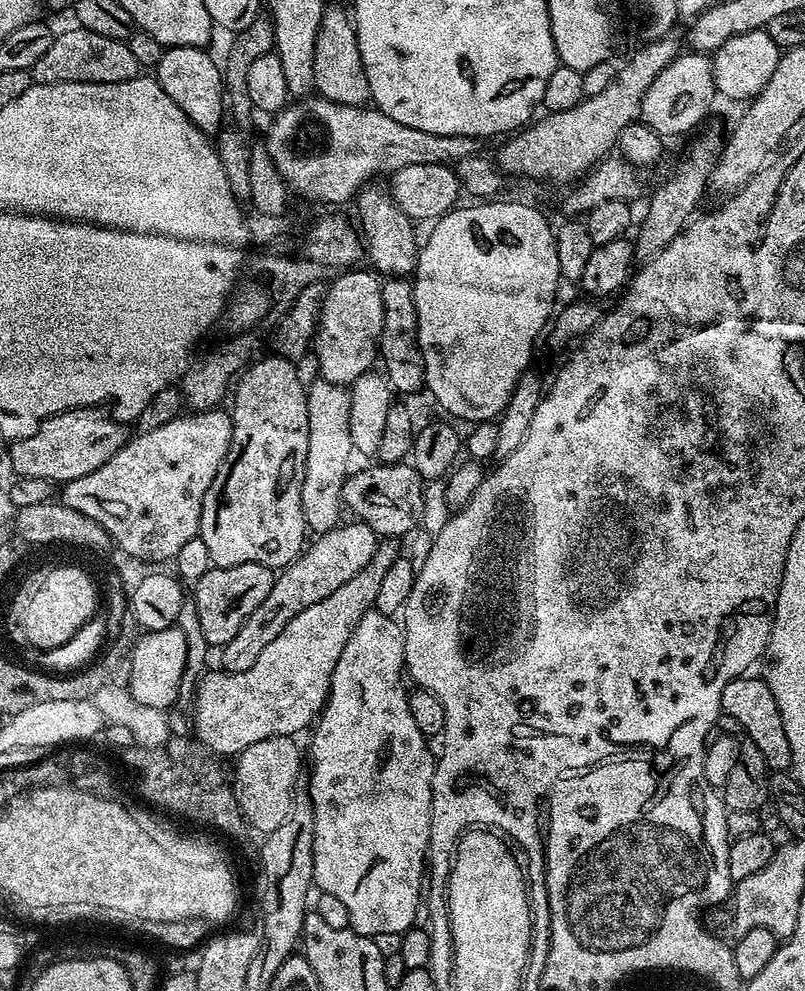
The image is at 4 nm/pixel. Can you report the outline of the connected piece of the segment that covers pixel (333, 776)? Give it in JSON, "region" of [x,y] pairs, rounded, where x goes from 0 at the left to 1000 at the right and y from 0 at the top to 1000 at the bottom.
{"region":[[[460,617],[440,632],[440,640],[435,640],[435,648],[430,648],[430,656],[425,656],[425,664],[420,664],[420,672],[412,677],[412,689],[407,691],[407,704],[391,728],[388,739],[388,783],[381,784],[383,800],[388,806],[390,817],[390,882],[391,895],[398,900],[415,902],[435,922],[435,935],[446,945],[487,945],[501,942],[518,931],[517,919],[524,916],[524,893],[528,891],[529,865],[532,847],[534,846],[535,825],[535,791],[539,778],[539,759],[532,756],[533,748],[514,733],[514,725],[509,725],[509,712],[504,694],[497,691],[497,681],[503,681],[502,673],[502,636],[488,623],[470,617]]]}

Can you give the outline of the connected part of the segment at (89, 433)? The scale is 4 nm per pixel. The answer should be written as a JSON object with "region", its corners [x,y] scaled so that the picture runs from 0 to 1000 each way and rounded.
{"region":[[[101,409],[71,416],[48,425],[43,437],[12,449],[12,468],[21,481],[57,482],[66,488],[81,488],[114,478],[130,469],[161,442],[158,429],[144,425],[125,411]]]}

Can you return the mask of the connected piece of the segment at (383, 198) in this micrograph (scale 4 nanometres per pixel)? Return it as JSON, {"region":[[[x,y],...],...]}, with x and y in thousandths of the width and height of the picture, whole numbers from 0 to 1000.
{"region":[[[467,188],[453,189],[440,202],[451,257],[455,262],[457,258],[458,264],[463,266],[461,269],[468,275],[478,274],[476,277],[482,281],[506,280],[517,273],[519,242],[517,246],[517,234],[512,231],[516,230],[514,224],[494,212],[494,208],[478,191],[476,194],[472,190],[462,189]]]}

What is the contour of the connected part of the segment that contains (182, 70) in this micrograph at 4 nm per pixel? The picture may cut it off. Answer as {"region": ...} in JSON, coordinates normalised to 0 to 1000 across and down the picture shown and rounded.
{"region":[[[209,48],[191,70],[191,80],[211,95],[216,109],[226,111],[236,123],[255,135],[273,133],[281,121],[281,98],[276,72],[261,63],[251,48]]]}

